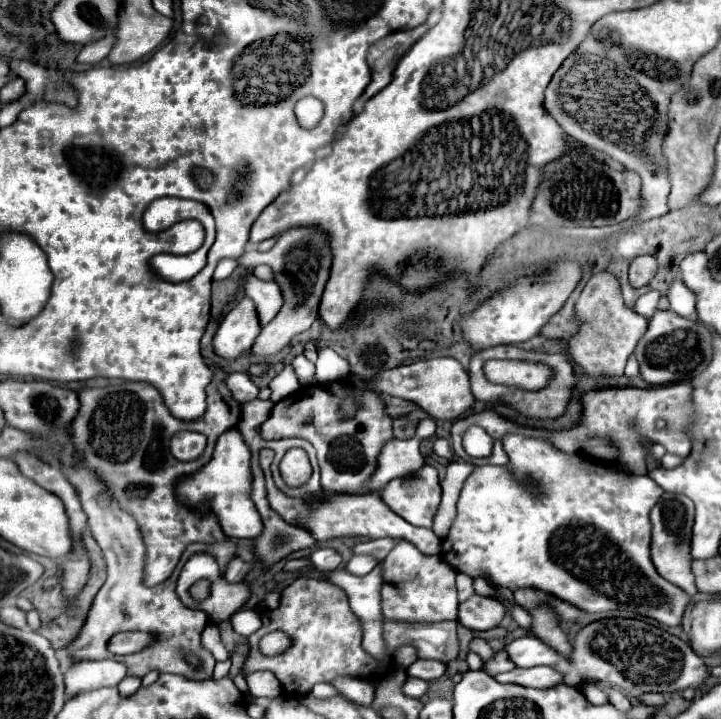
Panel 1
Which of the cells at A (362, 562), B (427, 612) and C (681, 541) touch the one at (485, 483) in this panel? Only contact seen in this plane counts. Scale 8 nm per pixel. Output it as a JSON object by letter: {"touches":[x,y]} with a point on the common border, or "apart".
{"A":"apart","B":{"touches":[449,563]},"C":{"touches":[652,559]}}

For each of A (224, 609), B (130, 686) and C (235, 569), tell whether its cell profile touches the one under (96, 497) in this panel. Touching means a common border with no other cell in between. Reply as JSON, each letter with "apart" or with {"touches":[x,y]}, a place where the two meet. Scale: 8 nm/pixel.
{"A":{"touches":[185,604]},"B":{"touches":[134,675]},"C":{"touches":[228,561]}}

